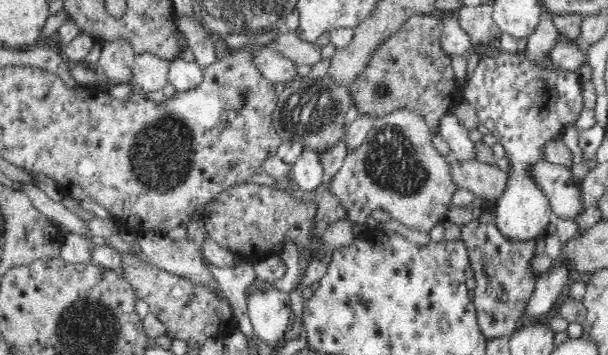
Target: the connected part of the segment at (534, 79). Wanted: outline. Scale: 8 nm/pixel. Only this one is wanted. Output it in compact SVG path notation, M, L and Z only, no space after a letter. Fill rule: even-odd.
M522 50L516 54L502 51L494 57L482 55L474 73L465 84L464 94L457 95L475 108L479 122L484 124L496 137L497 142L502 144L506 156L510 159L509 182L494 208L497 228L508 241L536 240L543 235L546 226L554 219L548 198L534 183L530 168L536 162L546 162L543 156L543 147L546 142L562 138L565 128L576 126L577 118L583 108L580 84L577 72L564 72L564 70L555 68L549 56L546 60L542 60L540 66L537 66L526 58Z

